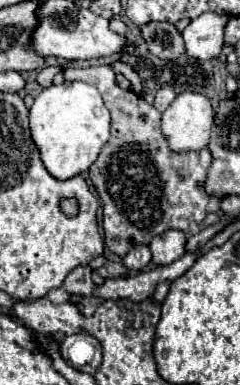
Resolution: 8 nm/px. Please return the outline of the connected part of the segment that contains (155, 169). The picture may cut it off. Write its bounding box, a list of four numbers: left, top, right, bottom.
[65,65,211,257]

